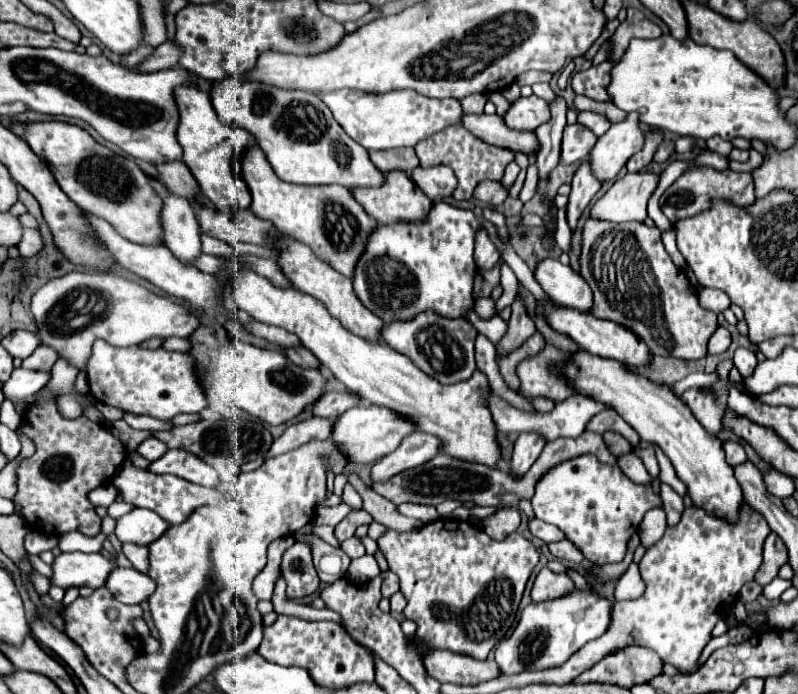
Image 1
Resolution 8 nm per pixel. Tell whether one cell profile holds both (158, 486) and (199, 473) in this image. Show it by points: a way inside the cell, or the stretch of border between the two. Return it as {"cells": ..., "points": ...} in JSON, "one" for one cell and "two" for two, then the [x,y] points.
{"cells":"two","points":[[147,469],[149,472],[161,476],[169,475],[181,477],[181,480],[186,480],[190,483],[201,485],[205,488],[208,488]]}

